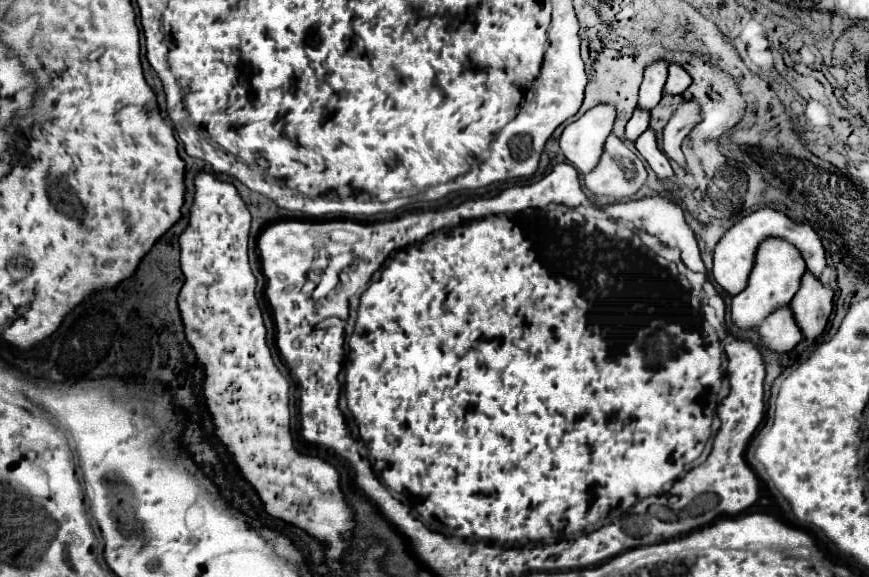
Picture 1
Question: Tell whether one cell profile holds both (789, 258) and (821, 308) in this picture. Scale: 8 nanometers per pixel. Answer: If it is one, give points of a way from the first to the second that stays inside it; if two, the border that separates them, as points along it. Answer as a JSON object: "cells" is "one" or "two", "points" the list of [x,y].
{"cells":"two","points":[[790,303],[793,300],[793,296],[799,291],[804,269],[807,269]]}

